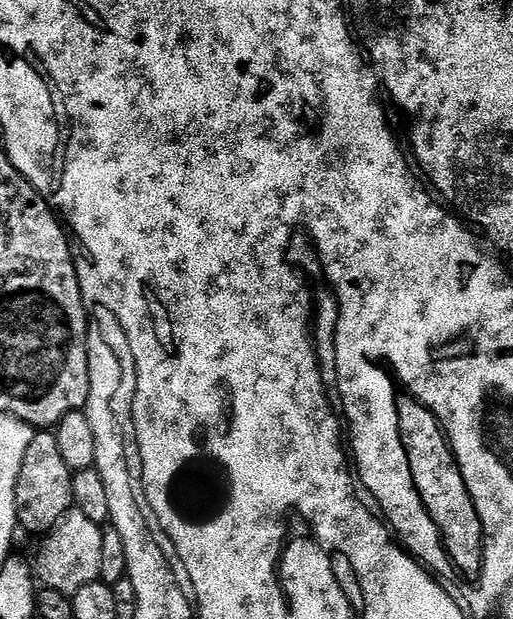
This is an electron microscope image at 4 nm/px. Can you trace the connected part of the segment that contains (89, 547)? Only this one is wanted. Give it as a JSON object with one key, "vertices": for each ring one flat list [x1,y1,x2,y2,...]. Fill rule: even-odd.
{"vertices":[[71,508,50,533,41,539,42,547,38,550,36,578,43,587,69,596,84,584,92,584,100,579,100,551,102,548,102,527,96,525,84,512]]}

